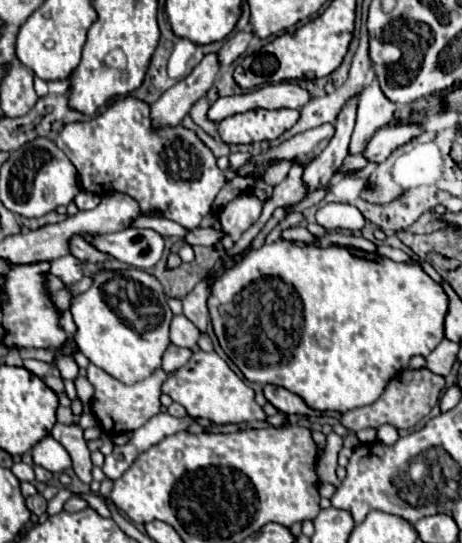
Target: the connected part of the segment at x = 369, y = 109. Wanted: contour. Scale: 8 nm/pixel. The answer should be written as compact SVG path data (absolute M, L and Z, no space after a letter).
M377 80L367 90L363 90L359 94L359 102L357 102L357 122L355 122L355 130L351 136L349 152L361 154L367 140L377 130L381 130L389 124L395 108L397 106L381 92Z

